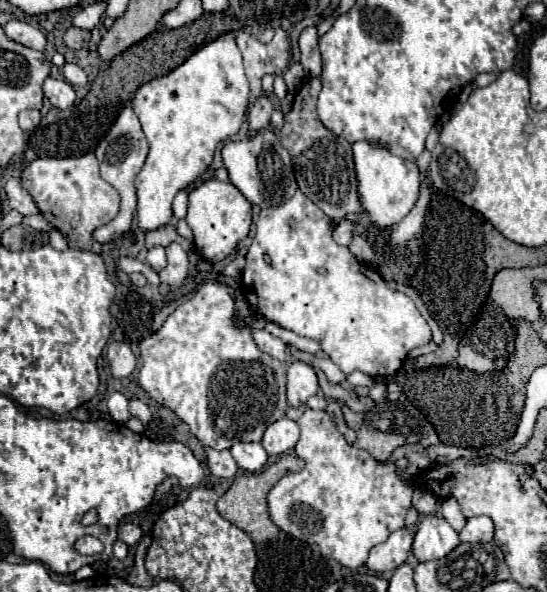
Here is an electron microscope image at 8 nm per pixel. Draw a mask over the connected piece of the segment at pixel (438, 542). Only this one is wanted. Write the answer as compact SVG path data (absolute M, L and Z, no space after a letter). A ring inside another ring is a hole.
M426 515L416 527L412 553L416 555L418 561L432 561L442 559L458 545L460 545L458 533L446 523L444 517Z

